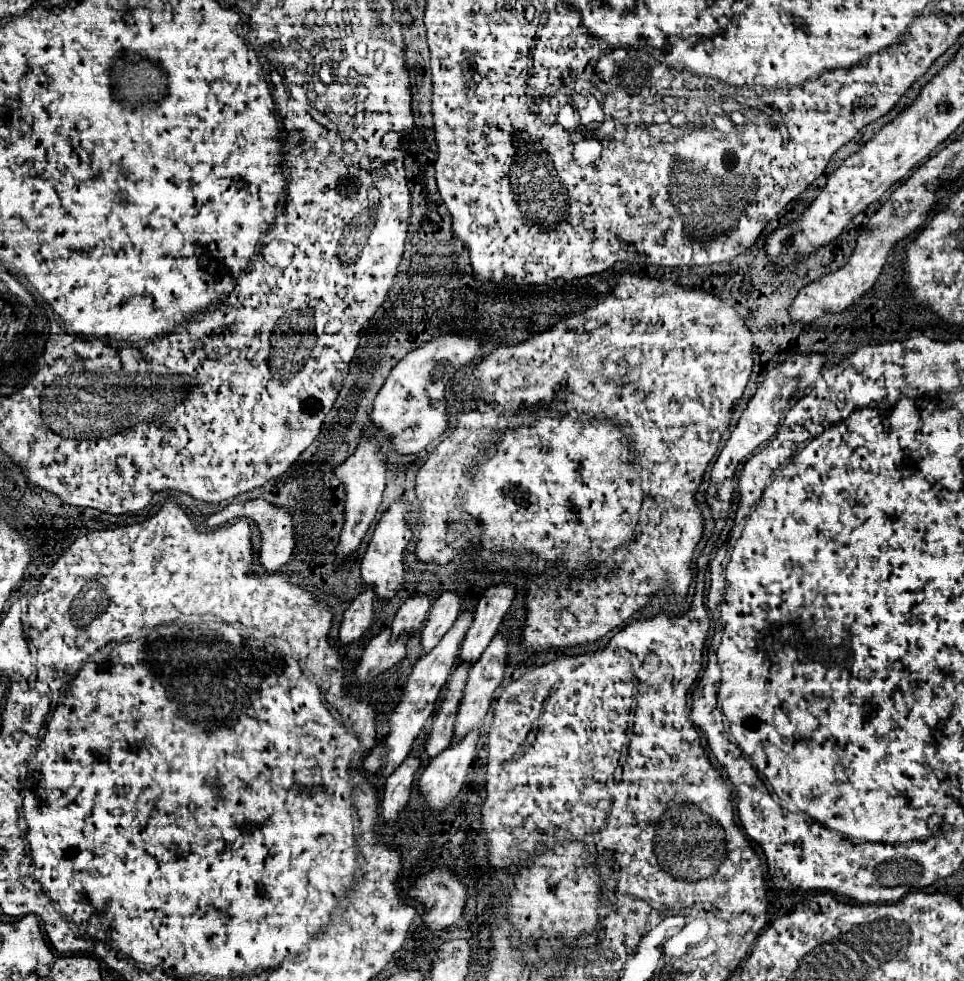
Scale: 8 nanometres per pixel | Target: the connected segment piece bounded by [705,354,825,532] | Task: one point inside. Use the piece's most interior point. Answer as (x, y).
(759, 420)

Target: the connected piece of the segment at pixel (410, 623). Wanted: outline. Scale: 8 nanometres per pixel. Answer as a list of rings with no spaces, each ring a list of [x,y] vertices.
[[[415,594],[415,596],[409,596],[401,608],[397,610],[397,616],[391,624],[391,630],[395,632],[395,636],[399,636],[399,632],[411,632],[415,634],[423,620],[427,618],[427,612],[431,608],[431,596],[429,594]]]

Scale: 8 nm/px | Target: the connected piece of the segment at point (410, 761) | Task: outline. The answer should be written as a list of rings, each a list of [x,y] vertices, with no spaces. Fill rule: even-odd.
[[[411,750],[405,762],[387,778],[383,790],[383,804],[381,804],[381,814],[387,822],[395,822],[397,814],[407,804],[419,766],[421,766],[421,754],[419,750]]]

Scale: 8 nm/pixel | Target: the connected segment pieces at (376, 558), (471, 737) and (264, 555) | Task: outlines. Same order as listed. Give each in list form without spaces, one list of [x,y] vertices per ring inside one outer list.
[[[399,498],[395,500],[381,516],[375,532],[373,532],[373,538],[367,546],[367,552],[363,554],[363,560],[361,560],[361,578],[365,584],[369,584],[377,598],[381,600],[389,600],[393,598],[399,590],[401,590],[401,584],[403,584],[403,574],[405,574],[405,566],[403,566],[403,552],[409,544],[409,540],[413,538],[413,532],[411,532],[411,526],[407,522],[407,518],[411,518],[411,504],[405,500],[405,498]]]
[[[473,728],[471,732],[467,732],[461,740],[449,744],[449,748],[445,748],[439,756],[435,756],[429,766],[425,768],[421,780],[419,780],[419,790],[425,798],[427,808],[431,808],[431,812],[439,812],[443,810],[461,790],[461,786],[465,784],[465,776],[469,772],[469,766],[475,758],[475,750],[477,750],[477,742],[479,742],[479,728]]]
[[[263,498],[247,500],[247,502],[235,502],[225,506],[221,512],[217,512],[213,518],[205,520],[207,526],[221,526],[231,524],[235,520],[253,520],[261,532],[261,548],[259,548],[259,562],[267,572],[277,572],[281,566],[291,558],[291,552],[295,548],[295,520],[289,510],[283,506],[275,506]]]

